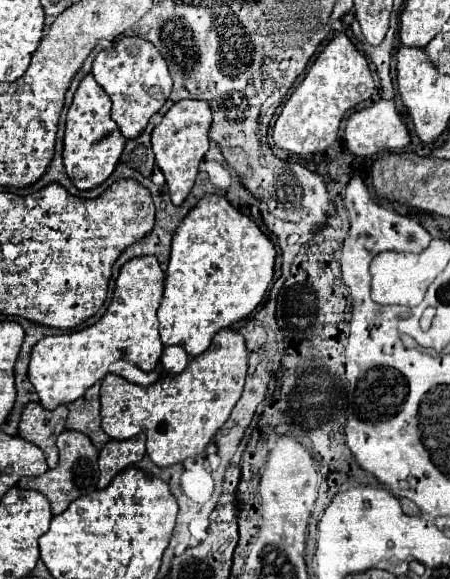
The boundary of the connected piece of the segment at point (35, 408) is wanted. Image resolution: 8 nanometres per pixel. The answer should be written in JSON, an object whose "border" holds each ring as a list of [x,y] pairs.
{"border":[[[27,403],[19,423],[19,437],[41,447],[45,451],[45,459],[51,469],[59,463],[55,439],[65,431],[65,419],[67,419],[65,405],[47,411],[39,403]]]}

